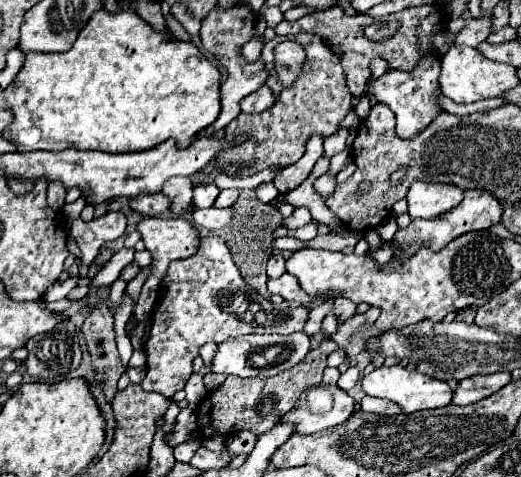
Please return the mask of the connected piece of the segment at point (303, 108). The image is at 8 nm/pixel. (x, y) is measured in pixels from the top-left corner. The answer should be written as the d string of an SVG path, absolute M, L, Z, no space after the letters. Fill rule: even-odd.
M298 33L298 35L290 35L290 37L276 35L272 41L264 43L262 57L266 61L266 71L270 73L266 85L270 85L274 89L274 93L278 95L278 101L272 109L266 109L262 113L254 113L254 115L240 113L234 119L234 123L230 123L226 127L226 131L224 131L226 139L234 139L234 135L238 131L246 131L246 135L250 135L250 139L246 143L240 143L238 147L228 147L226 151L220 151L216 157L216 161L222 163L222 167L230 167L230 171L228 171L230 177L234 177L234 163L238 163L238 161L252 163L250 167L246 167L246 171L242 171L242 177L254 175L272 165L282 165L282 167L294 165L304 155L304 145L314 133L320 133L324 137L334 135L338 123L352 109L352 95L346 85L344 69L342 69L338 57L326 47L326 43L322 39L318 39L318 35L314 35L314 33ZM282 41L296 41L306 51L302 73L296 77L296 81L290 87L286 87L278 81L278 75L274 71L274 55L270 49L270 45L278 45Z

